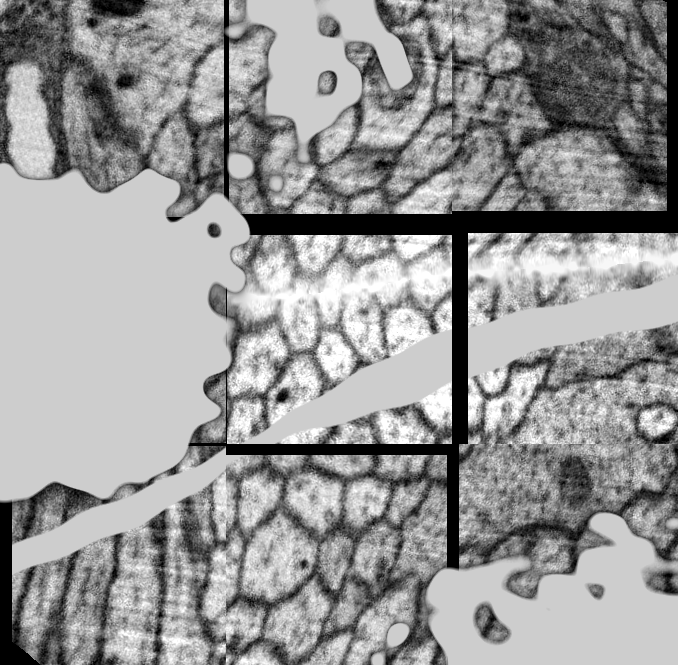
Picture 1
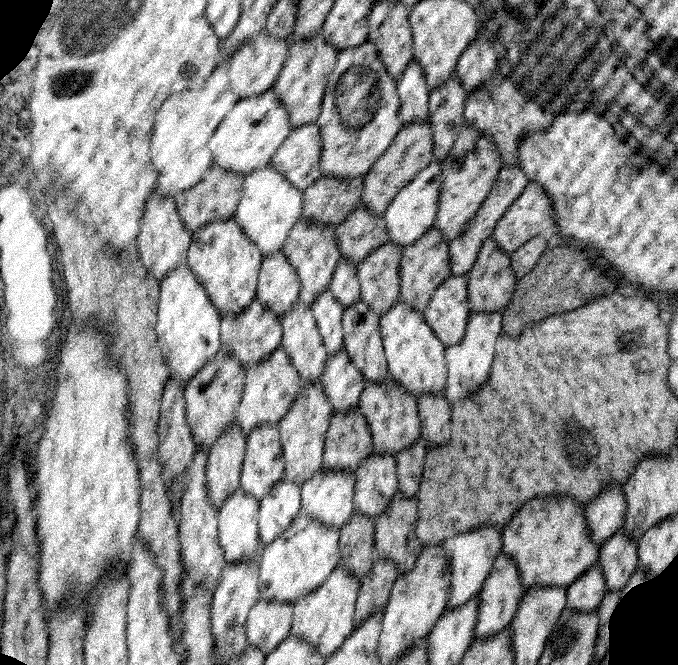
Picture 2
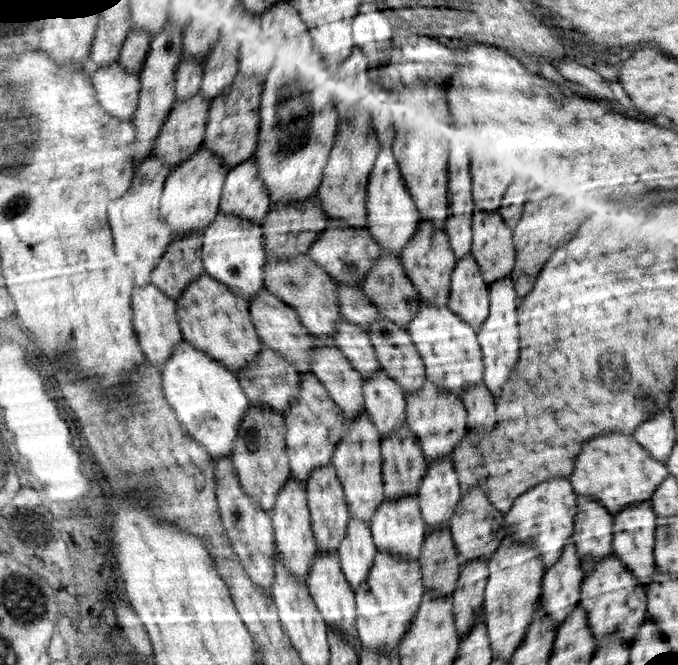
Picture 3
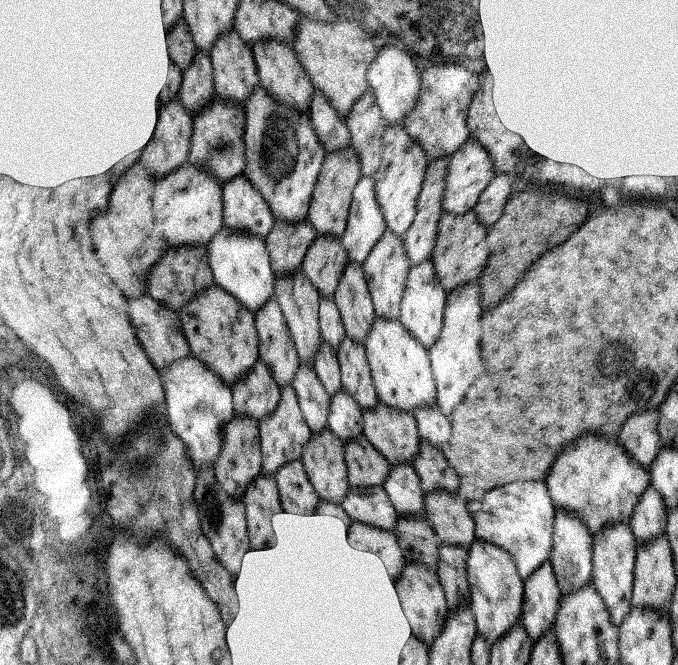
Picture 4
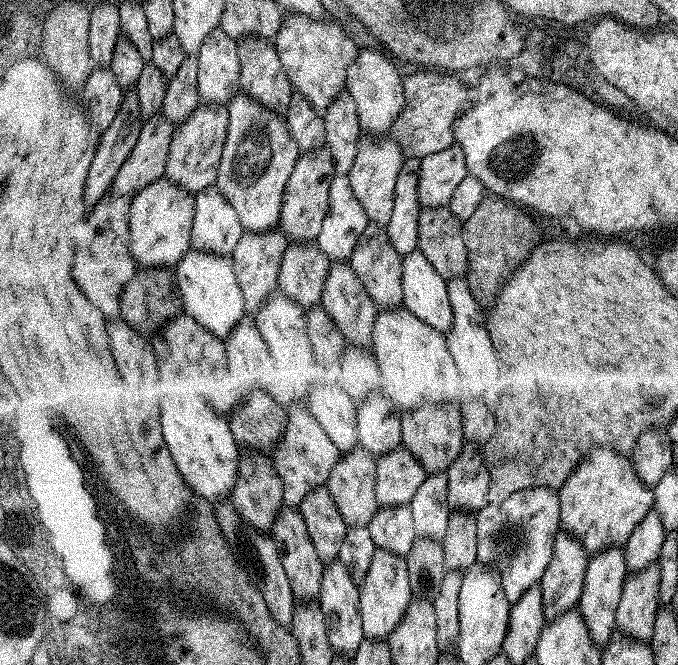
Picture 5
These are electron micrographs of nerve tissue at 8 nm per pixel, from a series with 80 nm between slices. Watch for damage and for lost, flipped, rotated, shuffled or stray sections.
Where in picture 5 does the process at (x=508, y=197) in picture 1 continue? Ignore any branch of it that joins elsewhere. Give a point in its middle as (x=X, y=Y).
(x=403, y=227)

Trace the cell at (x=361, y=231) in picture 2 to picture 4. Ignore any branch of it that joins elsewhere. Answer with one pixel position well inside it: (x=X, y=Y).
(x=325, y=261)

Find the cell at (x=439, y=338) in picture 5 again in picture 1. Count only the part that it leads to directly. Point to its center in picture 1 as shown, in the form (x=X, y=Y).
(x=440, y=397)

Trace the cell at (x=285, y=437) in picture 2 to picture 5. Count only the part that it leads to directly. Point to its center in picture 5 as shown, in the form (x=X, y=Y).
(x=352, y=486)

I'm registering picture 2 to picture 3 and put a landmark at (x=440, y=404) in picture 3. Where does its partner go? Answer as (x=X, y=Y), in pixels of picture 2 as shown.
(x=394, y=417)

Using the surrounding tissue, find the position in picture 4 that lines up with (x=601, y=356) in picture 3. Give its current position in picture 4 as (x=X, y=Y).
(x=602, y=341)

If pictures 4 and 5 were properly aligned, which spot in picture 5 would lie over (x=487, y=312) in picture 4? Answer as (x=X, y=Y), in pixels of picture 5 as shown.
(x=481, y=300)

